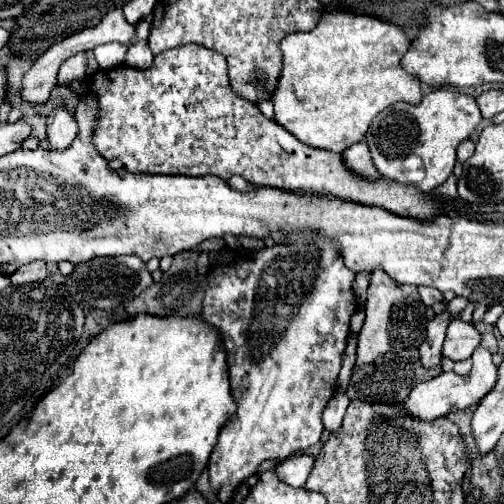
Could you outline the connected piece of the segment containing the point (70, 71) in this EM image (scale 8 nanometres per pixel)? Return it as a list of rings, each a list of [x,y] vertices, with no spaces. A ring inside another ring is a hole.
[[[77,52],[73,54],[73,58],[65,60],[59,68],[59,76],[57,76],[57,84],[67,86],[73,78],[81,80],[85,76],[85,68],[87,68],[87,52]]]

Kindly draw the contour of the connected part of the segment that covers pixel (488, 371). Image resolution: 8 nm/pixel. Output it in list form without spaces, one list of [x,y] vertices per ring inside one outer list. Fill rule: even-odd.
[[[477,348],[471,360],[473,360],[473,368],[467,376],[457,376],[455,372],[441,372],[439,376],[417,384],[411,390],[411,394],[403,400],[403,408],[421,420],[435,420],[439,416],[447,416],[449,412],[465,410],[479,404],[481,398],[497,384],[497,366],[493,364],[491,352],[485,348]]]

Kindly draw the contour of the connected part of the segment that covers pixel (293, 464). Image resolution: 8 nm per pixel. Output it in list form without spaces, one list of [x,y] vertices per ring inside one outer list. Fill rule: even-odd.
[[[315,456],[292,457],[291,460],[285,460],[281,466],[277,466],[275,472],[285,484],[291,484],[293,488],[303,488],[305,480],[309,478],[309,472],[313,472],[315,468],[315,462]]]

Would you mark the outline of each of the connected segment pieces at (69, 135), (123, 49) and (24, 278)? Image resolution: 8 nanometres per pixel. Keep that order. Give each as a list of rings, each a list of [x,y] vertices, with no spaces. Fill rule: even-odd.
[[[55,108],[47,118],[47,140],[53,152],[63,152],[69,148],[77,136],[77,122],[65,108]]]
[[[103,44],[93,50],[93,56],[95,56],[99,68],[107,70],[107,68],[123,64],[129,48],[130,46],[119,46],[119,44]]]
[[[31,262],[27,266],[21,266],[17,272],[11,274],[11,284],[13,286],[23,286],[23,284],[33,284],[41,282],[47,276],[47,268],[43,262]]]

